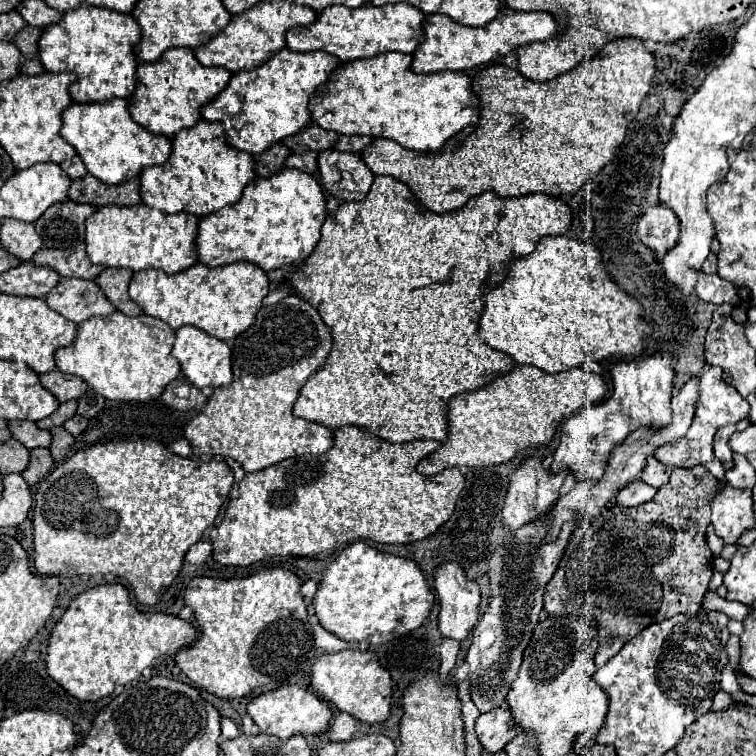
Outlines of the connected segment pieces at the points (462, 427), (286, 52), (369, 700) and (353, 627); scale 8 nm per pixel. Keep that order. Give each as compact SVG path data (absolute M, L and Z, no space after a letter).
M514 365L510 373L496 377L482 389L460 393L448 401L448 439L438 451L424 457L416 465L416 471L422 475L436 475L458 465L478 467L506 463L514 459L520 449L550 443L558 425L586 407L586 403L600 403L604 395L604 379L580 367L550 375L532 365Z
M284 47L256 69L232 73L226 89L220 91L216 99L200 107L200 113L208 121L218 121L224 125L226 141L234 149L260 155L276 141L298 133L310 123L308 99L316 93L316 87L328 81L336 65L338 59L326 51L296 53Z
M344 649L338 653L322 655L316 659L314 667L310 669L310 679L318 695L330 701L338 711L346 711L358 721L380 723L390 713L390 699L392 699L390 673L384 667L380 667L372 651L362 653L362 651Z
M356 541L324 569L318 591L312 599L318 623L342 641L388 643L422 625L430 615L434 595L422 571L404 557L376 551L364 541Z

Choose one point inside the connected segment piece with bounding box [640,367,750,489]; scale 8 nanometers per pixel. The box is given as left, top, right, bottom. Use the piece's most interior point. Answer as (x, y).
(718, 404)

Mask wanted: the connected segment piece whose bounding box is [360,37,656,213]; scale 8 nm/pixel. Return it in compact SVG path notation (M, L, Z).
M626 37L626 39L610 41L602 49L602 53L588 57L586 61L582 61L574 69L570 69L568 73L562 73L560 77L554 77L554 79L544 81L544 83L528 81L516 69L508 69L504 65L488 65L486 69L478 71L472 77L472 89L476 91L476 95L480 99L480 119L478 119L478 123L466 127L466 131L460 131L460 135L456 135L454 139L450 139L442 151L436 151L436 153L418 153L418 151L408 151L408 149L404 149L402 145L398 145L396 141L390 141L390 139L374 139L372 145L368 145L360 155L362 155L362 161L368 165L368 169L374 175L390 175L390 177L406 183L410 187L410 191L414 193L414 197L424 207L432 209L434 213L446 213L446 211L460 209L470 197L476 197L476 195L486 193L486 191L496 191L498 197L518 197L518 195L526 195L526 193L546 193L546 195L552 195L552 197L560 197L562 193L576 193L586 183L588 177L594 177L606 163L612 161L618 145L624 141L628 121L638 113L640 103L642 103L642 99L646 97L646 93L650 89L650 81L652 81L654 73L656 73L656 59L654 59L654 55L650 51L646 51L644 43L640 39L636 39L636 37Z

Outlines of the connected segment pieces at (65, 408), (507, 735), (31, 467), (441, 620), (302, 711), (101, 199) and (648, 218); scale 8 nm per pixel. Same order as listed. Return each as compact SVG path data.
M66 401L66 403L60 403L60 407L54 411L54 415L40 419L36 425L40 429L50 429L50 427L56 427L56 425L64 425L64 421L72 419L74 415L76 415L76 401Z
M494 709L476 719L478 741L482 743L484 751L492 755L502 751L510 743L510 739L514 739L518 733L520 731L512 721L510 709Z
M32 449L30 451L30 463L26 467L26 471L22 473L22 477L26 479L28 485L34 485L36 481L40 481L42 477L46 477L50 471L52 471L52 457L50 457L50 451L48 449Z
M442 563L434 571L434 591L440 601L440 615L438 615L438 629L442 637L452 639L466 639L472 627L478 623L478 605L480 605L480 589L474 581L466 579L466 571L458 563Z
M284 685L266 693L256 695L248 703L248 715L266 735L288 739L290 735L320 735L324 733L324 701L296 685Z
M94 175L72 181L68 197L74 203L88 203L94 207L104 205L136 205L140 203L140 181L130 179L120 185L106 185Z
M656 205L648 207L639 220L636 233L642 243L646 243L656 255L664 255L678 239L678 217L668 207Z

